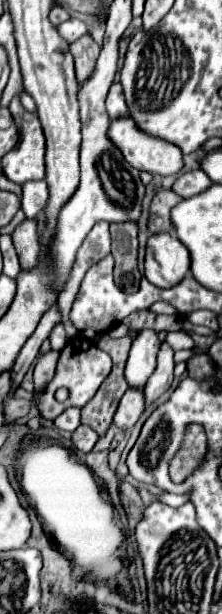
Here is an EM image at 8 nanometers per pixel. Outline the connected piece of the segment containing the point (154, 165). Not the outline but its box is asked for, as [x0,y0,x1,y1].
[109,116,183,176]

